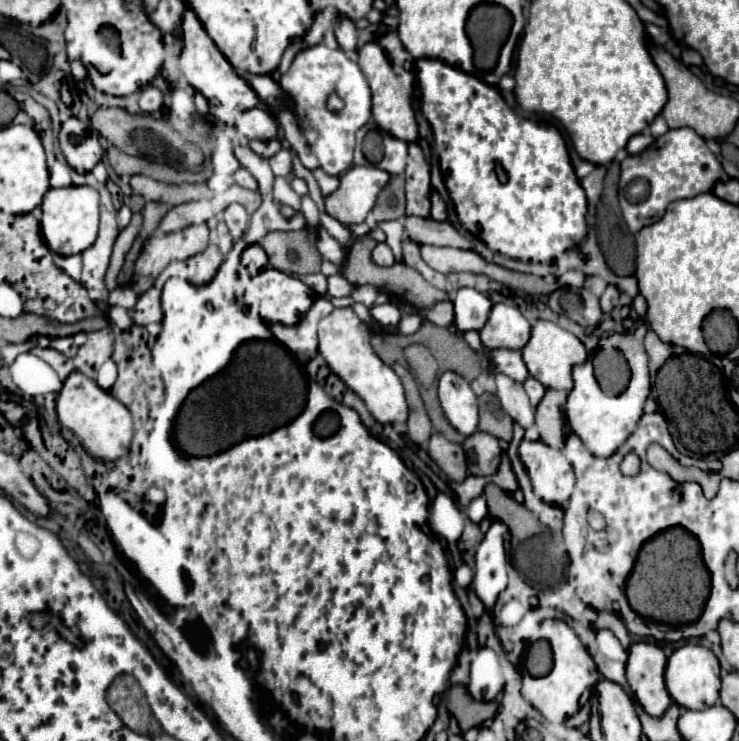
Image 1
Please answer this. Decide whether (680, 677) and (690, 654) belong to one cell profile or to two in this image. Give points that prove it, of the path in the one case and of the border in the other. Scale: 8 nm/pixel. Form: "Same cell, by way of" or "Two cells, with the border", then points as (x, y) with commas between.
Same cell, by way of (684, 664)

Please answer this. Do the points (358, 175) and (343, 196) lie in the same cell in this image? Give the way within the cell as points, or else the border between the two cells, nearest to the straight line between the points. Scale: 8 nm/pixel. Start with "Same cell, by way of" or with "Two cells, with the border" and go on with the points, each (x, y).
Same cell, by way of (347, 185)

